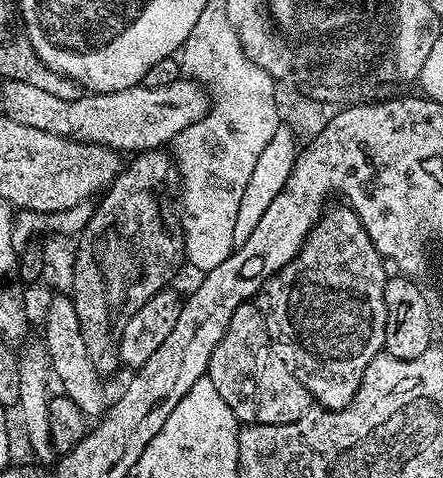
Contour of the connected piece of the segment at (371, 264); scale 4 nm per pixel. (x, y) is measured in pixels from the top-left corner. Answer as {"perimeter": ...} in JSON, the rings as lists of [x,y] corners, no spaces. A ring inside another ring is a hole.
{"perimeter":[[[346,204],[339,205],[332,205],[324,213],[312,228],[310,236],[303,241],[303,247],[299,249],[295,259],[285,264],[281,272],[274,274],[257,295],[257,305],[265,320],[265,328],[277,350],[279,346],[278,353],[282,361],[324,410],[344,410],[351,403],[363,382],[369,360],[384,353],[387,319],[384,286],[389,277],[388,267],[377,264],[378,254],[371,252],[375,246],[373,240],[369,232],[365,232],[355,211]],[[319,266],[329,266],[323,274],[333,274],[335,266],[335,274],[349,276],[343,280],[335,280],[333,292],[319,282]],[[335,300],[341,306],[349,306],[349,314],[353,314],[353,318],[361,318],[361,326],[357,320],[357,326],[353,324],[353,328],[349,330],[333,330],[333,314],[329,312],[327,322],[327,308],[331,310],[331,306],[335,306]],[[367,318],[371,318],[373,322],[369,330],[365,330],[367,326],[363,326],[367,324]]]}

